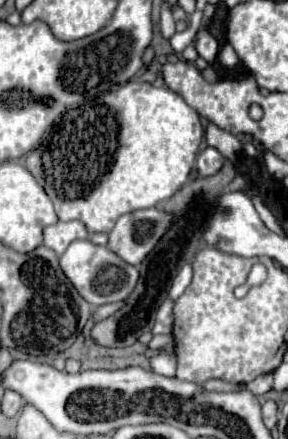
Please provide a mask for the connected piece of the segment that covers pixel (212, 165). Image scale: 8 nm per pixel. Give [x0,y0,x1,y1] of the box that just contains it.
[196,147,224,177]

